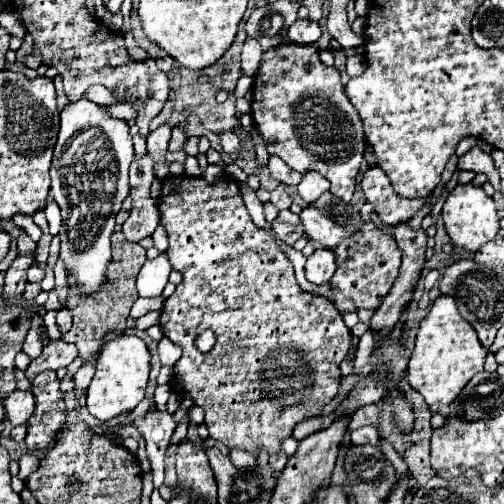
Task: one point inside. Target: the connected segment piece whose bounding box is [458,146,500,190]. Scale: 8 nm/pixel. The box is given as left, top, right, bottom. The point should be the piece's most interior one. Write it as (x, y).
(477, 160)

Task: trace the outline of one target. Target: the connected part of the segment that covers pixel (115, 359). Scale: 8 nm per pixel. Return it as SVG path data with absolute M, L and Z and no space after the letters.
M122 334L120 338L108 340L96 360L96 374L86 390L86 406L92 416L100 422L108 422L124 410L134 410L146 394L146 382L150 372L150 352L142 338L134 334Z

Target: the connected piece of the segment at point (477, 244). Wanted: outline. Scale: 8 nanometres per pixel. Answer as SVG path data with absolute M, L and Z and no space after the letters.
M472 184L456 186L450 192L450 196L448 196L448 200L446 200L444 208L442 208L442 220L444 220L446 232L448 232L450 240L452 240L452 244L456 244L456 246L460 246L464 250L470 250L470 252L480 250L500 230L494 200L482 188L472 186Z

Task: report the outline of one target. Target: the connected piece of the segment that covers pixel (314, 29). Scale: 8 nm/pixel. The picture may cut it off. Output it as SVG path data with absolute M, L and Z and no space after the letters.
M296 20L288 28L288 40L294 44L314 44L320 38L322 30L312 20Z

